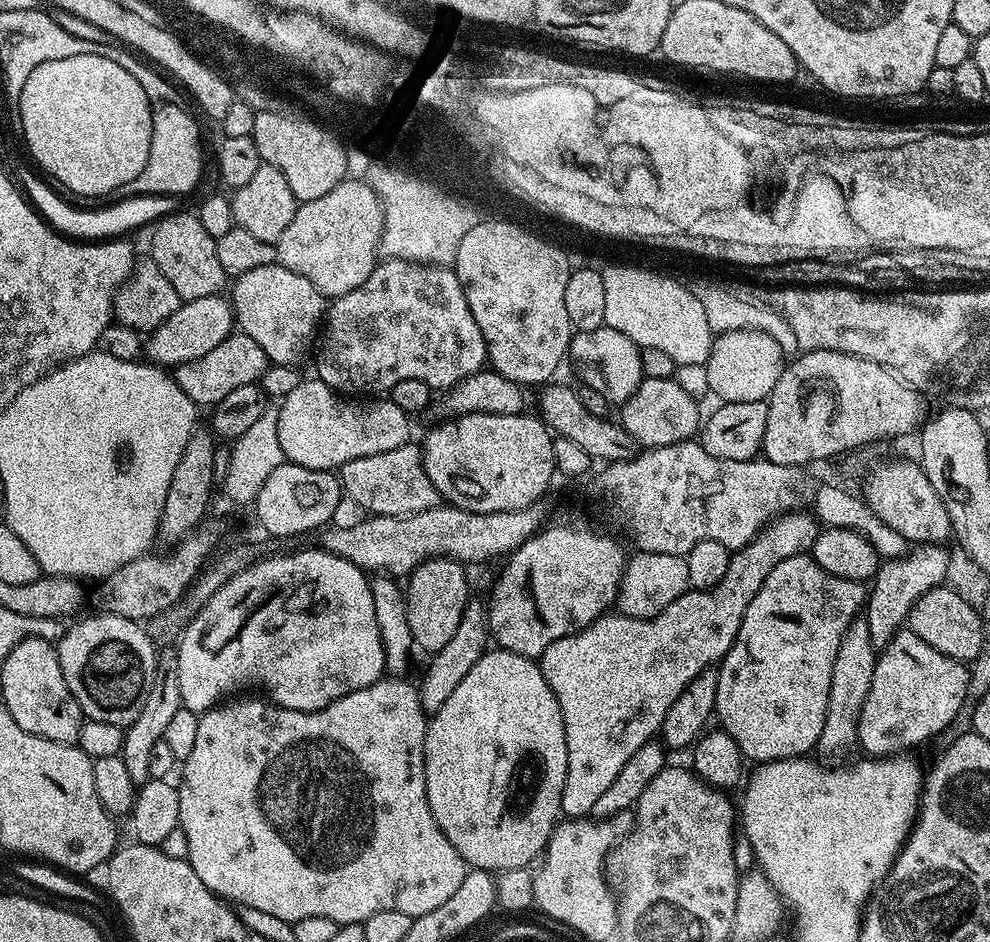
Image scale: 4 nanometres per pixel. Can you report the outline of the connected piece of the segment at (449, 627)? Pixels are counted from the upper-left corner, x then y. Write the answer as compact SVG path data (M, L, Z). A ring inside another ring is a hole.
M434 556L422 562L407 577L406 599L408 602L408 621L412 643L427 654L435 654L454 638L458 631L458 622L462 622L462 610L466 610L470 593L468 593L468 576L465 565L446 556Z

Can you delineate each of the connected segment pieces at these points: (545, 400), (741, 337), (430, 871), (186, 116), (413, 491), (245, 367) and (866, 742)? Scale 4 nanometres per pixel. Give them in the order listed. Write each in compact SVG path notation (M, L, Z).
M549 382L539 389L540 392L540 409L539 415L545 424L553 433L562 438L571 438L586 454L592 456L596 462L611 462L614 460L628 460L635 456L638 451L638 445L630 434L615 419L595 416L586 410L586 407L578 398L575 387L567 388L564 384Z
M728 331L713 339L710 358L705 364L709 393L721 403L765 401L773 392L786 363L778 342L762 331Z
M408 678L379 680L374 682L374 686L366 686L366 690L354 690L330 702L330 706L313 712L286 710L264 698L236 698L208 709L200 716L194 747L182 762L178 779L180 828L186 834L189 846L187 860L190 866L194 866L194 874L198 874L204 885L221 900L274 914L292 925L302 918L330 918L337 926L363 924L370 914L378 914L378 910L399 910L415 918L442 906L442 902L447 902L454 890L458 890L470 869L458 850L450 846L450 838L442 834L438 822L434 822L434 814L430 814L424 757L428 722L429 717L420 701L420 689Z
M185 105L159 106L155 113L155 136L150 145L152 147L150 159L142 170L141 176L134 178L122 189L125 197L130 196L175 196L183 198L187 192L192 192L200 184L200 175L204 172L204 148L200 145L200 128L196 120L187 112Z
M414 444L346 462L338 469L343 495L374 516L405 516L437 507L442 497L426 474L421 449Z
M236 332L228 336L226 342L214 346L214 350L202 354L202 358L194 358L194 362L176 365L174 375L186 398L190 398L198 406L215 406L228 394L238 390L238 387L257 383L269 366L269 358L262 346L249 335Z
M901 630L876 657L874 682L870 686L870 694L866 694L866 702L858 718L856 739L859 747L864 747L868 751L865 753L872 758L907 753L907 748L916 748L919 744L926 743L931 736L938 735L943 728L950 727L967 700L968 668L961 661L934 650L934 646L926 646L918 634Z

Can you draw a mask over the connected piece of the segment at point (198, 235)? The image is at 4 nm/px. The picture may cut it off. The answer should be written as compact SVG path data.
M173 211L155 221L152 232L152 252L150 258L166 274L166 282L178 290L181 301L207 296L219 296L225 291L226 277L222 265L218 263L216 239L206 234L199 215Z

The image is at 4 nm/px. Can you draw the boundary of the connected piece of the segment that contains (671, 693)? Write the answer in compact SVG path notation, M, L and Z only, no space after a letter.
M807 511L785 512L777 516L772 523L767 524L750 543L732 552L730 566L726 570L722 582L718 582L718 586L707 590L689 590L684 592L682 598L670 602L670 606L666 606L666 610L662 610L662 614L658 614L649 620L630 618L619 614L599 616L593 624L586 626L580 632L572 632L566 638L558 638L558 642L550 642L550 646L546 646L544 653L538 657L538 663L542 674L546 678L546 682L550 686L550 690L554 690L554 698L558 698L560 709L562 710L562 722L566 730L568 777L564 783L562 802L560 803L560 811L565 817L584 818L591 813L594 802L598 802L598 797L614 783L614 778L618 778L618 770L622 770L622 766L626 766L627 760L638 751L638 746L642 746L646 741L653 739L661 731L666 712L674 705L674 700L678 698L678 694L681 694L682 690L686 689L686 686L689 686L690 682L694 681L694 678L697 678L703 671L719 665L720 661L723 660L724 655L730 650L730 646L742 626L742 618L746 614L746 606L750 606L750 601L754 599L754 594L758 594L758 590L762 590L762 582L766 582L767 576L770 575L770 570L774 570L774 566L778 566L778 562L786 562L786 558L794 558L795 556L811 553L820 530L821 525L816 517Z

